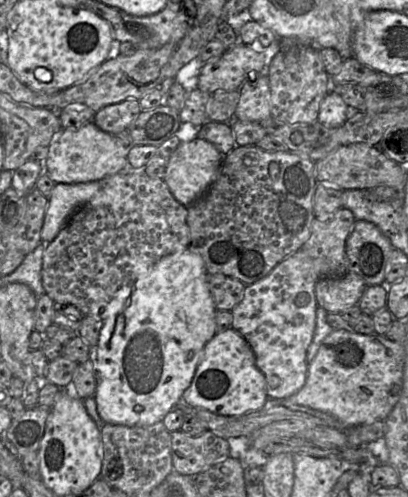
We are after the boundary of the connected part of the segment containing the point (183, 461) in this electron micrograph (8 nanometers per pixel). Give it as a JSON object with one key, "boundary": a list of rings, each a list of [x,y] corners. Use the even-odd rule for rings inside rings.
{"boundary":[[[181,430],[170,432],[172,447],[172,464],[180,474],[196,476],[211,466],[230,457],[230,444],[227,439],[207,430],[198,436],[190,436]]]}

